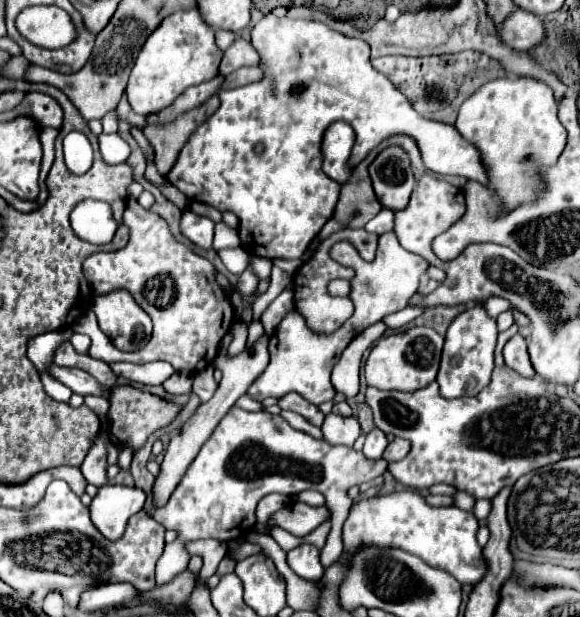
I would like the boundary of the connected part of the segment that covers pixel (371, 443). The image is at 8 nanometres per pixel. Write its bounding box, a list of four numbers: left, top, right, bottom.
[363,427,387,459]

